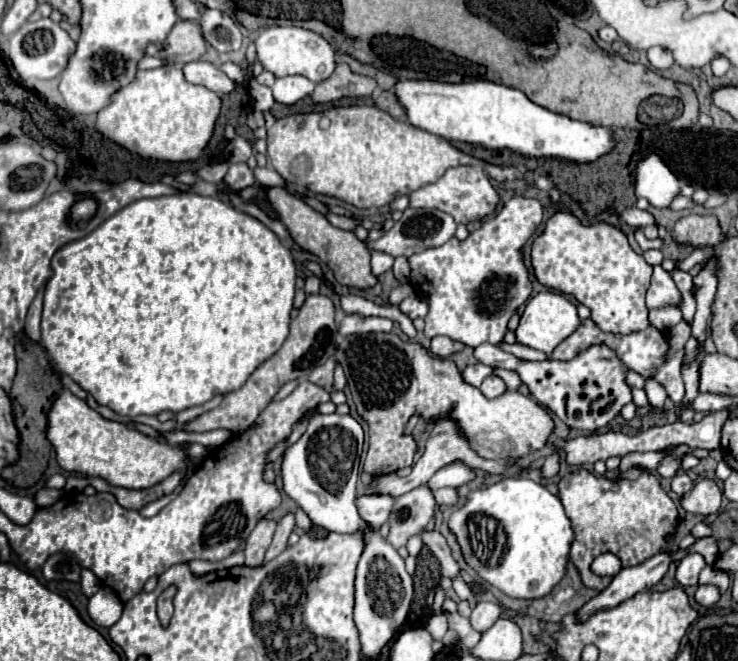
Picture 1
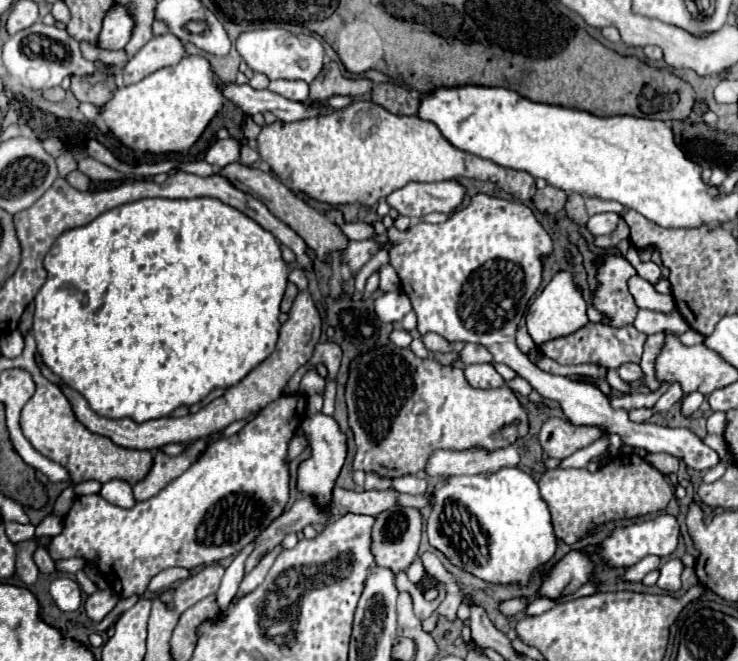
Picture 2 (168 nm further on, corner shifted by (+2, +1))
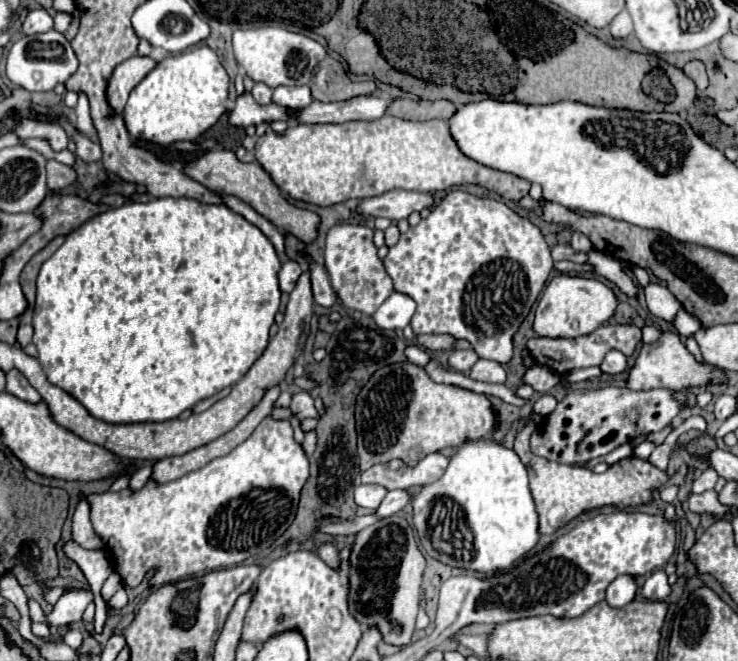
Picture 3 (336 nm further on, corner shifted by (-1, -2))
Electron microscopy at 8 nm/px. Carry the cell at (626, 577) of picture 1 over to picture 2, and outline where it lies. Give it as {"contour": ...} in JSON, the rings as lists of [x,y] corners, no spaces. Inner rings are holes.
{"contour":[[[684,555],[684,557],[682,557],[682,561],[684,561],[682,587],[684,587],[684,589],[690,589],[692,585],[696,585],[696,583],[698,583],[698,579],[696,579],[696,573],[694,573],[694,563],[696,563],[696,559],[694,559],[692,555]]]}

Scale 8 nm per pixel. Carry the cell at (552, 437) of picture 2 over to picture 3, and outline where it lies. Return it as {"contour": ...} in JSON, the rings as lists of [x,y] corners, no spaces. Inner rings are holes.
{"contour":[[[605,386],[597,390],[569,390],[557,408],[539,422],[531,436],[531,452],[561,464],[585,464],[593,458],[601,458],[615,448],[631,442],[633,438],[653,434],[671,424],[671,420],[683,410],[695,406],[695,394],[685,390],[685,404],[673,398],[673,390],[647,390],[633,392],[625,388]]]}

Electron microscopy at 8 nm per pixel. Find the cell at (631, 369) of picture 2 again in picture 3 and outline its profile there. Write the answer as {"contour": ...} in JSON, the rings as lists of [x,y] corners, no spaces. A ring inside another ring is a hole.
{"contour":[[[609,350],[599,368],[601,368],[601,372],[607,372],[607,374],[625,372],[627,370],[627,358],[617,350]]]}

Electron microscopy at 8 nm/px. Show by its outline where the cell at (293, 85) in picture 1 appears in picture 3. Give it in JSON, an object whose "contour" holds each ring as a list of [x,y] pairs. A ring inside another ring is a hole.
{"contour":[[[277,86],[273,90],[273,102],[285,108],[307,108],[313,98],[309,86]]]}

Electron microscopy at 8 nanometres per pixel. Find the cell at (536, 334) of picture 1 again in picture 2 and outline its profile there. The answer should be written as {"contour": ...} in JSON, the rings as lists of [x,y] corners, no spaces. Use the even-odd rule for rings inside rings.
{"contour":[[[566,271],[558,273],[556,279],[552,279],[552,281],[544,287],[544,291],[530,303],[528,315],[526,315],[528,333],[530,333],[532,341],[534,341],[538,347],[544,345],[546,341],[552,341],[552,339],[570,335],[570,333],[578,331],[580,327],[584,327],[586,323],[588,323],[588,317],[586,317],[586,301],[582,299],[580,291],[574,287],[572,275],[566,273]]]}

